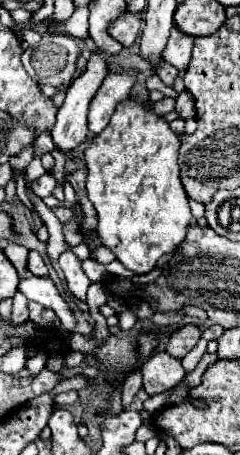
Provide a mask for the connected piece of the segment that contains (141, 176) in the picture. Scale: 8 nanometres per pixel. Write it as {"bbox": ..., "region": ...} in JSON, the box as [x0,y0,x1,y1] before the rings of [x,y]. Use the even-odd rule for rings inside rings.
{"bbox":[84,98,192,274],"region":[[[130,98],[118,104],[108,126],[98,136],[94,136],[92,144],[84,152],[88,168],[86,194],[98,214],[98,238],[106,248],[110,248],[116,254],[116,258],[128,270],[136,274],[150,272],[160,256],[176,250],[178,244],[186,238],[186,228],[192,222],[188,196],[180,182],[176,164],[178,148],[180,138],[168,128],[168,122],[164,122],[162,116],[148,110],[144,102],[136,102]]]}

